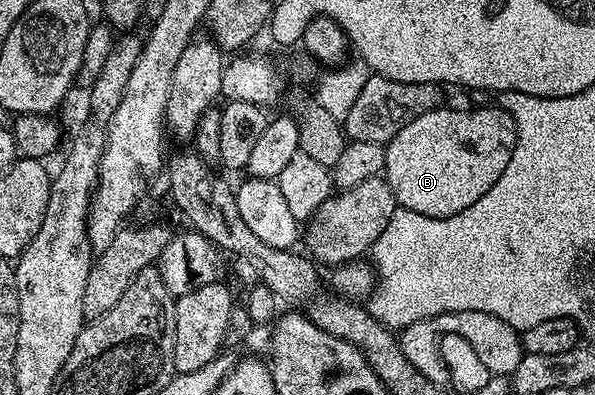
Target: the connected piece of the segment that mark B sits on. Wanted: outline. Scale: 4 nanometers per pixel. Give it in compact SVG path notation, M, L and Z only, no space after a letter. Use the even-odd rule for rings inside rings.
M499 105L468 110L441 108L410 120L384 146L382 176L390 184L397 207L431 218L454 216L478 196L494 188L494 180L506 172L516 147L516 121Z

